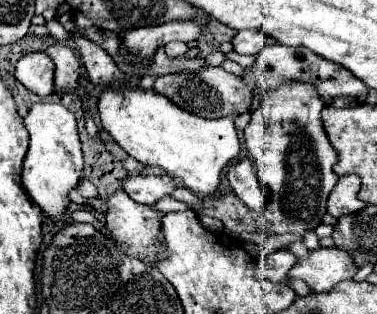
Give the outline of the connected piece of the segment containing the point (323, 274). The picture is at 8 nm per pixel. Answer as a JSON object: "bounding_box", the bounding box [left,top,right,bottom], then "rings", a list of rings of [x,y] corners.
{"bounding_box":[290,248,358,292],"rings":[[[318,248],[308,258],[300,258],[290,270],[292,278],[302,278],[314,292],[328,292],[338,282],[354,278],[358,266],[340,248]]]}

